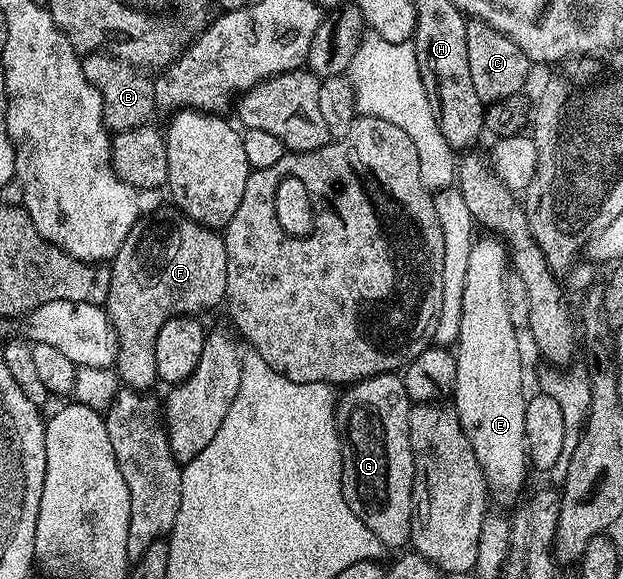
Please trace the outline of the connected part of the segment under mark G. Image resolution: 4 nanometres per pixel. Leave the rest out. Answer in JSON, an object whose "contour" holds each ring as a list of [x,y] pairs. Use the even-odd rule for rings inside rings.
{"contour":[[[399,376],[362,378],[361,381],[348,385],[344,390],[347,391],[338,395],[335,407],[335,425],[339,428],[339,440],[343,447],[343,476],[341,479],[343,495],[349,504],[349,508],[353,508],[353,512],[361,520],[361,524],[365,524],[365,528],[369,528],[369,532],[373,532],[373,536],[377,536],[377,540],[381,540],[381,544],[385,548],[403,545],[403,547],[406,547],[411,540],[411,489],[415,479],[415,465],[413,464],[413,452],[411,451],[411,441],[409,440],[409,416],[413,405],[411,397],[409,392],[405,392],[405,384],[402,377]]]}

